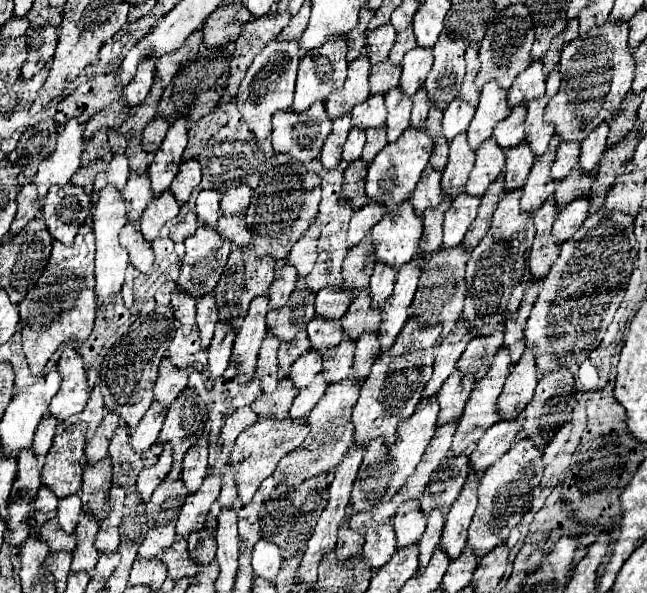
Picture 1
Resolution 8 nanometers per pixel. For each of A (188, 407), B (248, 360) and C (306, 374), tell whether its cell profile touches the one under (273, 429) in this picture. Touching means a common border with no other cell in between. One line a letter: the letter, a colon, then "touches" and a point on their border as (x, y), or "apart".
A: apart
B: apart
C: apart

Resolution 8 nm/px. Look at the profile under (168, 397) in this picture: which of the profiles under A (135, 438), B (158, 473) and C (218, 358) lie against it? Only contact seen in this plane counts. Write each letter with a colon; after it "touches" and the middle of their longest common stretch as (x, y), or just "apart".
A: touches (160, 404)
B: apart
C: apart

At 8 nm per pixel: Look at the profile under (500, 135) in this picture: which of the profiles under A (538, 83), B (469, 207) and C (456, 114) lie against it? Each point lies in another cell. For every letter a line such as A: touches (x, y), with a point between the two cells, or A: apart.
A: touches (517, 106)
B: apart
C: apart

